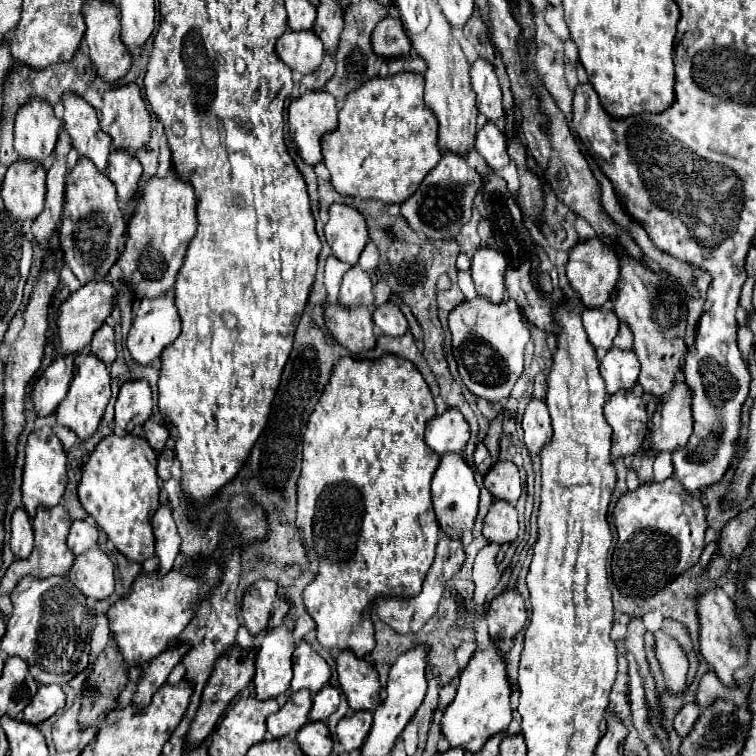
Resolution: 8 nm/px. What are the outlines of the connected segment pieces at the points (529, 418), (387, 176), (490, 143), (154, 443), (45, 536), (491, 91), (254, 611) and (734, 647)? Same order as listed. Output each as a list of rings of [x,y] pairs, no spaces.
[[[531,397],[531,401],[527,403],[527,409],[523,413],[523,431],[525,431],[525,445],[529,449],[531,455],[541,453],[543,443],[547,443],[547,439],[551,439],[551,419],[549,419],[549,411],[543,399],[539,397]]]
[[[397,73],[387,79],[375,77],[363,83],[363,87],[347,95],[345,105],[339,111],[339,127],[323,135],[321,149],[323,163],[331,171],[331,183],[337,193],[359,199],[377,199],[385,205],[401,205],[407,201],[441,159],[441,151],[437,147],[437,117],[423,101],[423,75]]]
[[[485,123],[485,127],[477,131],[475,149],[493,171],[499,171],[509,163],[507,141],[495,123]]]
[[[149,419],[149,421],[143,425],[143,429],[145,429],[145,437],[147,437],[149,445],[159,453],[159,451],[165,447],[167,437],[169,437],[167,427],[165,427],[161,421],[157,421],[157,419]]]
[[[57,505],[53,509],[39,509],[35,519],[33,519],[33,531],[35,531],[35,547],[31,551],[31,555],[27,559],[21,559],[21,561],[13,561],[11,569],[17,577],[25,577],[25,575],[31,575],[31,577],[37,577],[37,579],[45,579],[45,577],[51,577],[51,575],[67,575],[67,571],[71,569],[71,563],[75,559],[75,555],[69,551],[67,543],[65,543],[65,537],[67,537],[67,531],[69,531],[69,525],[71,525],[71,519],[69,519],[69,513],[65,511],[63,505]]]
[[[477,59],[471,65],[471,85],[477,93],[477,109],[487,117],[487,121],[497,121],[505,115],[501,105],[501,87],[495,73],[495,67],[485,61]]]
[[[261,579],[245,589],[241,613],[243,613],[243,625],[253,637],[257,637],[259,631],[267,625],[275,599],[277,599],[275,581]]]
[[[713,587],[697,597],[697,617],[699,617],[699,653],[713,667],[713,671],[717,673],[717,677],[725,687],[737,687],[733,681],[733,671],[747,665],[747,643],[733,601],[721,587]]]

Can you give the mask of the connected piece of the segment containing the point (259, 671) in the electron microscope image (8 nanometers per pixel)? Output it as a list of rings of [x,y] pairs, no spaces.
[[[281,625],[271,629],[259,651],[257,651],[257,667],[253,677],[255,697],[261,701],[275,699],[283,695],[291,685],[291,655],[295,651],[295,641],[291,631]]]

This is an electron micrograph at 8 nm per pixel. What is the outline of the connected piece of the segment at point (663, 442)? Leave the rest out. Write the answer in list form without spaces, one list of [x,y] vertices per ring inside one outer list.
[[[675,383],[673,389],[657,403],[649,433],[651,443],[647,443],[645,449],[651,449],[653,453],[675,451],[675,447],[683,447],[683,443],[687,443],[691,429],[691,389],[685,383]]]

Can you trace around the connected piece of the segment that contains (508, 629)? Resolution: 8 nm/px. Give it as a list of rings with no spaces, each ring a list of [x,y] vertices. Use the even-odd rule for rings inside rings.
[[[517,589],[503,591],[491,601],[485,619],[491,639],[513,639],[527,621],[525,601],[517,593]]]

